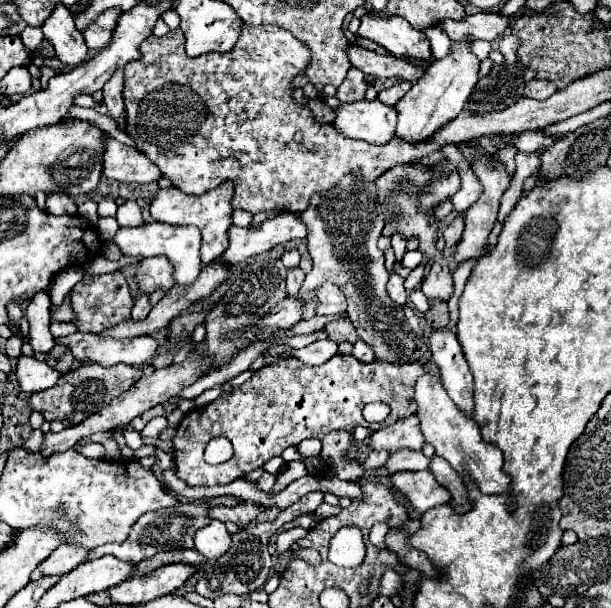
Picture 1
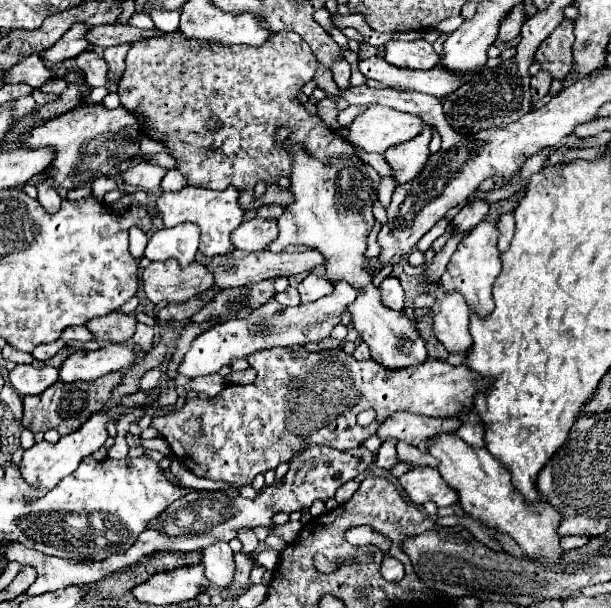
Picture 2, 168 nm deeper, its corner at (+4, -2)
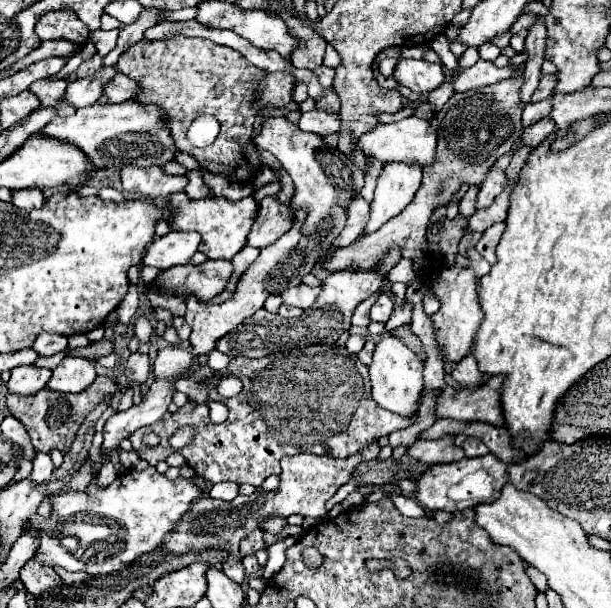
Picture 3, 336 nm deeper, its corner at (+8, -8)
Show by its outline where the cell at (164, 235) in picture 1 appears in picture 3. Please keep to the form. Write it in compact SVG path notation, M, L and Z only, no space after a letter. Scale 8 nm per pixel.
M174 230L162 238L156 238L150 244L142 260L142 266L154 266L158 270L168 270L172 266L188 264L194 252L198 250L198 244L200 244L200 234Z

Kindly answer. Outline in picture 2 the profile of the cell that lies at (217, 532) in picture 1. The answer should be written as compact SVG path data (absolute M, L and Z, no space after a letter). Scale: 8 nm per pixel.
M218 540L202 550L202 566L206 578L218 588L230 588L234 574L234 552L228 542Z

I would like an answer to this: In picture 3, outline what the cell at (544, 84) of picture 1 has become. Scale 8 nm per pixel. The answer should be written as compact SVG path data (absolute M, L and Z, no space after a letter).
M542 74L542 76L540 76L538 90L534 92L532 102L538 102L538 100L544 100L544 98L550 98L550 94L552 94L552 90L554 90L556 82L558 82L558 78L556 78L554 74L548 74L548 76L544 76L544 74Z

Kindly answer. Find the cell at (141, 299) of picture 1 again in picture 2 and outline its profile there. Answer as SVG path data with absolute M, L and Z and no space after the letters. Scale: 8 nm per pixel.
M136 322L136 332L132 336L134 340L134 348L138 352L148 352L152 348L152 338L154 338L154 330L152 326L146 326L142 322Z

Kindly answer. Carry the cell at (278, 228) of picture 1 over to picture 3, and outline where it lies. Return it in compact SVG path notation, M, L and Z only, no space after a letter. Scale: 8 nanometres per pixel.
M276 196L262 198L258 218L248 234L248 246L266 248L274 244L274 240L278 240L282 234L286 234L292 228L290 218L292 218L292 208L278 202Z

